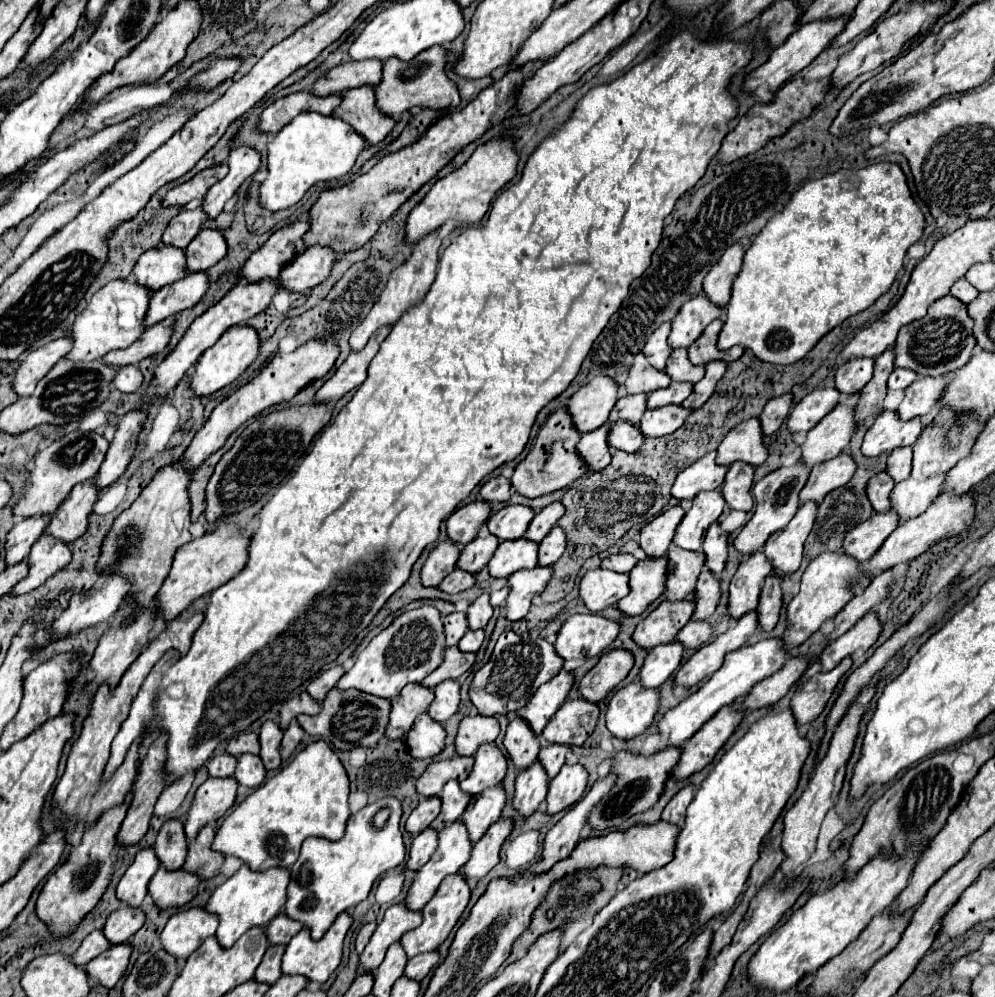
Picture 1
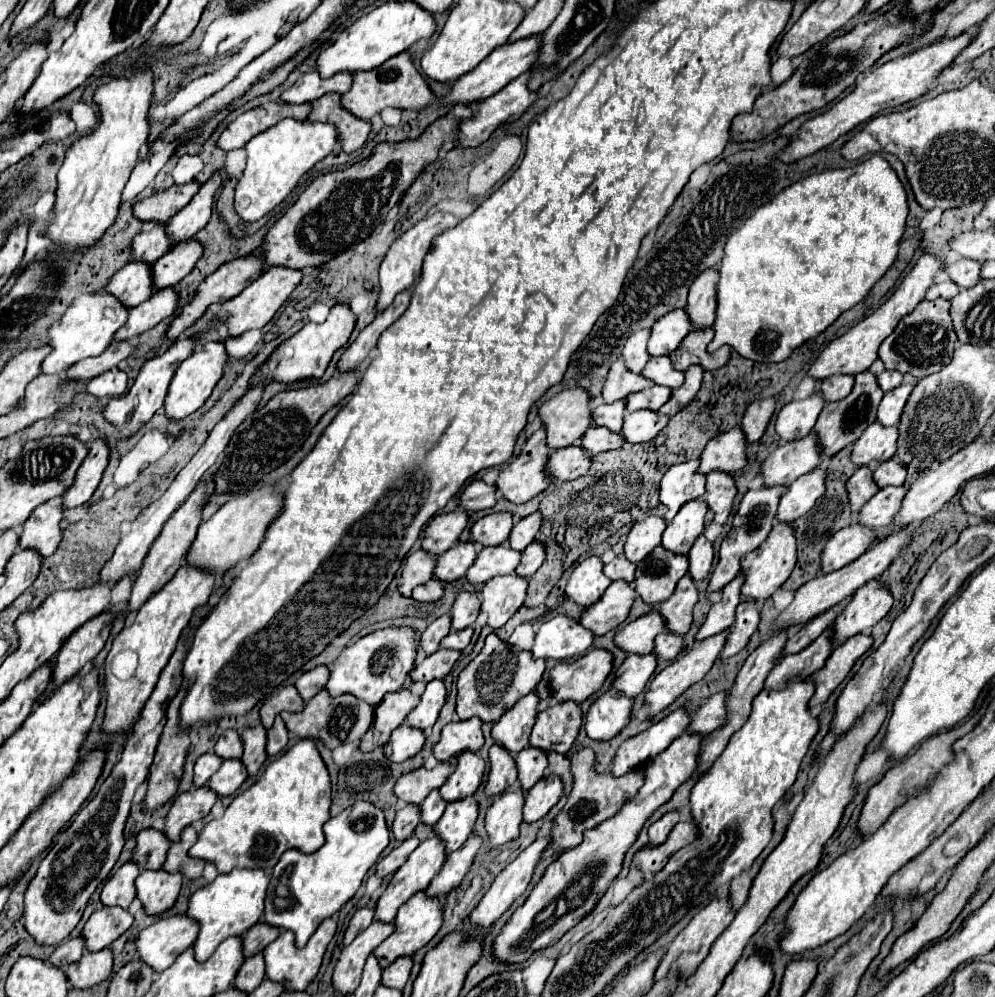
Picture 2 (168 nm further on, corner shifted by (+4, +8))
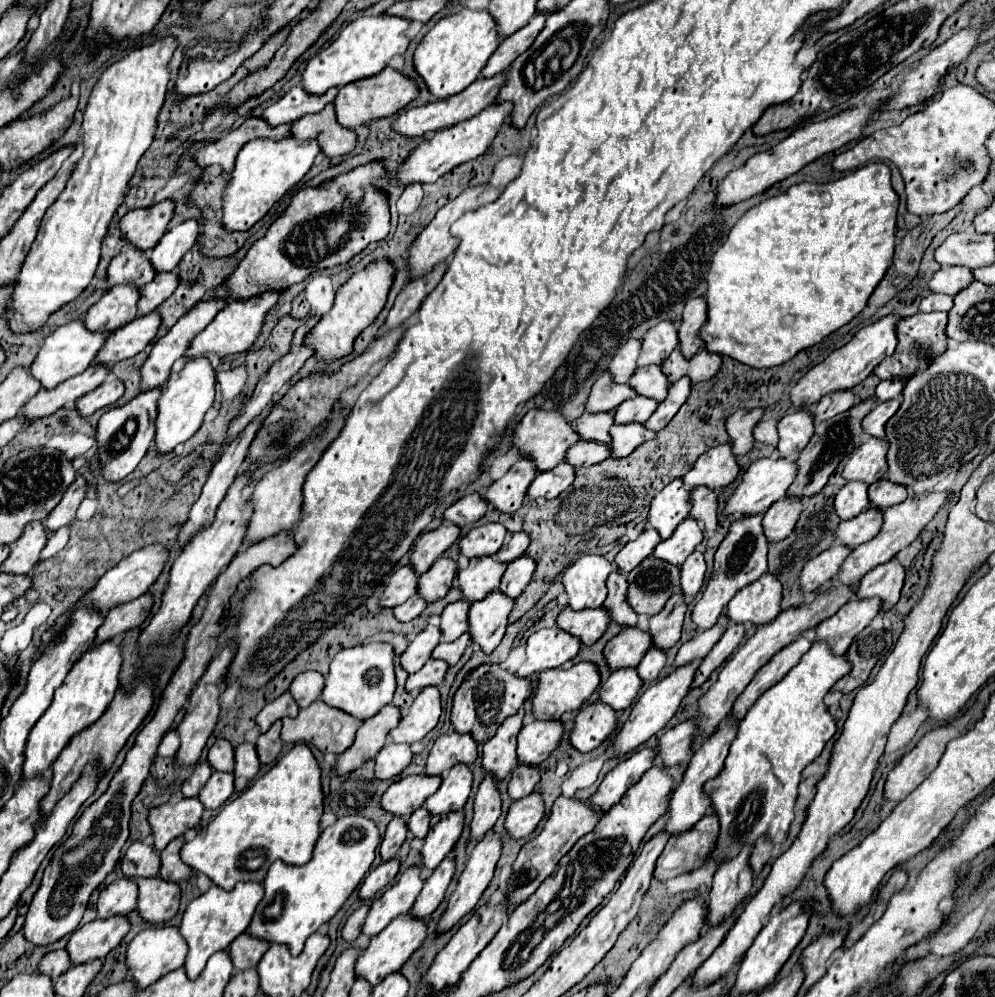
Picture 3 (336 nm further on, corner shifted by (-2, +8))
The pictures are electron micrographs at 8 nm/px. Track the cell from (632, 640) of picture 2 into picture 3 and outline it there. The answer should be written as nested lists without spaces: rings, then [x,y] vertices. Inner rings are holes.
[[[640,628],[620,630],[620,634],[606,644],[604,660],[612,672],[620,668],[634,668],[648,652],[648,648],[650,648],[650,640],[646,640],[644,630]]]

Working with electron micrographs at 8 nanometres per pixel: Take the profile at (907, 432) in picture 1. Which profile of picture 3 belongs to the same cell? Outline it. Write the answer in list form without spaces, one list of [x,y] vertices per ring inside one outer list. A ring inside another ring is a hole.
[[[868,438],[858,446],[848,462],[844,464],[842,478],[848,482],[860,480],[864,484],[874,484],[886,474],[886,440]]]

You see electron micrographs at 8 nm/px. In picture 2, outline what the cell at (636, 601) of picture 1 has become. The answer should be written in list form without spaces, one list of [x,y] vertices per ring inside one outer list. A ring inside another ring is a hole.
[[[616,580],[608,586],[604,596],[596,604],[584,610],[580,622],[584,622],[586,628],[592,628],[596,636],[602,636],[628,618],[634,598],[636,598],[634,584],[626,580]]]

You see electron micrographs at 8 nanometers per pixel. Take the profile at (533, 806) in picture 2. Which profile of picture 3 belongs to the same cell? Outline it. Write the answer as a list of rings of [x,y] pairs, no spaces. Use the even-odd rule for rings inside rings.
[[[534,792],[518,802],[512,802],[512,808],[508,810],[508,816],[504,820],[504,828],[510,838],[526,838],[536,830],[542,818],[544,818],[542,796]]]

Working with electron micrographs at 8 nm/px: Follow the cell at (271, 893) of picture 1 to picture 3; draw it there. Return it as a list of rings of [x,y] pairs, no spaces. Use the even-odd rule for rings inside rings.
[[[236,884],[234,890],[222,892],[222,888],[210,888],[206,894],[192,900],[182,916],[180,936],[188,944],[188,954],[184,962],[184,970],[188,980],[196,980],[208,958],[214,952],[226,950],[234,938],[246,932],[246,924],[250,924],[250,916],[254,914],[258,902],[262,900],[262,884]]]

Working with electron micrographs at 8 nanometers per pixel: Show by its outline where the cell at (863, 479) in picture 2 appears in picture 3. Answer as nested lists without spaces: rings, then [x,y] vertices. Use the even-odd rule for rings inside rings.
[[[844,484],[834,498],[834,512],[840,520],[856,518],[866,510],[866,484]]]

